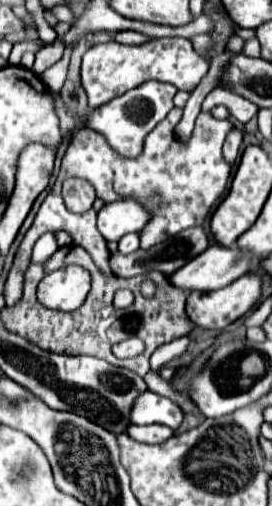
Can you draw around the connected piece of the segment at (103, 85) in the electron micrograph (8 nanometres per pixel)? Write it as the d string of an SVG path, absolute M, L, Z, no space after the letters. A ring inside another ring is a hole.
M158 38L140 46L106 42L92 46L82 58L82 84L88 94L90 108L98 108L106 100L122 96L124 92L148 80L170 82L180 90L194 90L202 76L208 72L208 60L198 56L192 42L186 38Z

